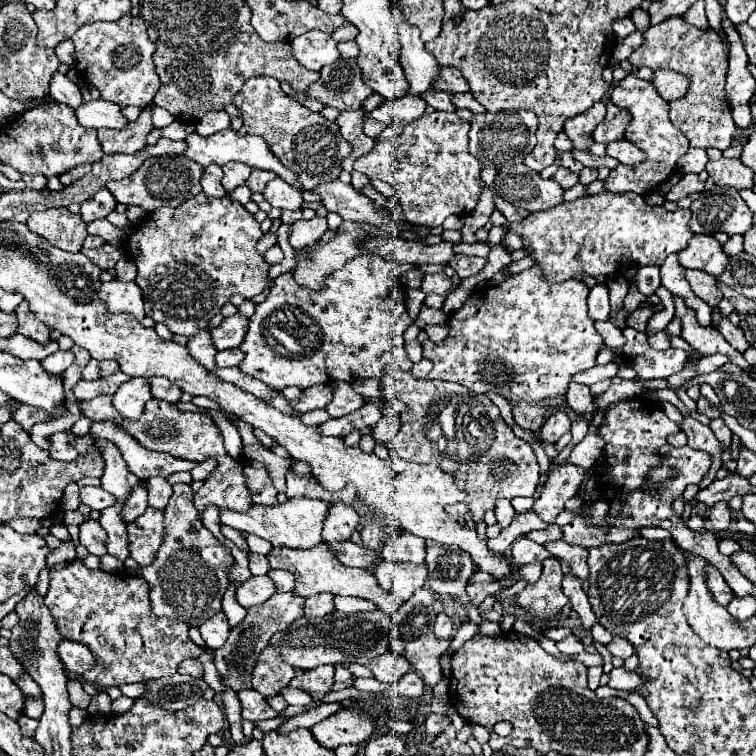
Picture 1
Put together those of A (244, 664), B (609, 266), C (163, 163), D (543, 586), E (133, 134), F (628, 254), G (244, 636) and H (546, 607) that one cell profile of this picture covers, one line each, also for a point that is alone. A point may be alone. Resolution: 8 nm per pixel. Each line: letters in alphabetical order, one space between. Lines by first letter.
A G
B F
C
D H
E

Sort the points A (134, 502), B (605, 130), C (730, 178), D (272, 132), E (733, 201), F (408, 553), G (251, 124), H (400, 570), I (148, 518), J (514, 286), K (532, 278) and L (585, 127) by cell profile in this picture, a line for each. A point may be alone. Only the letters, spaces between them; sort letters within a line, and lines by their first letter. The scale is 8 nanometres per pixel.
A
B
C
D G
E
F
H
I
J K
L

